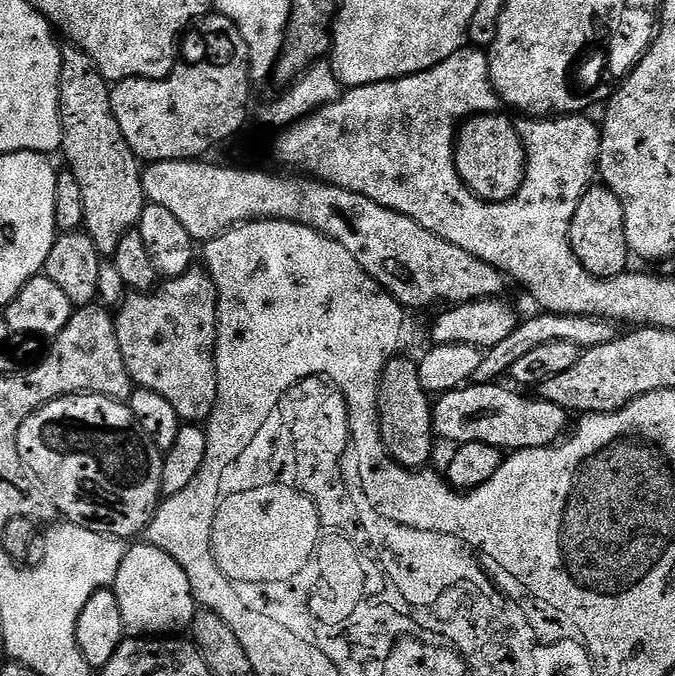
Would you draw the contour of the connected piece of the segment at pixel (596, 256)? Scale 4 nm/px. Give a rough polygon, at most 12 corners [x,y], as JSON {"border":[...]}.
{"border":[[607,186],[578,202],[570,242],[591,276],[629,267],[624,203]]}

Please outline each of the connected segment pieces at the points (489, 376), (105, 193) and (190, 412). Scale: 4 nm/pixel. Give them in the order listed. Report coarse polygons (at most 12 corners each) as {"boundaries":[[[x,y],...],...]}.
{"boundaries":[[[541,311],[484,352],[472,380],[499,381],[546,342],[587,350],[615,340],[601,316]],[[63,49],[62,157],[101,257],[139,225],[142,164],[92,59]],[[203,267],[115,313],[133,385],[181,421],[218,398],[216,287]]]}

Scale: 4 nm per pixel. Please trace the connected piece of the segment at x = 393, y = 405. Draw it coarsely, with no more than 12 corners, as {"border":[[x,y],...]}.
{"border":[[388,361],[379,428],[393,461],[427,464],[436,443],[432,402],[417,363]]}

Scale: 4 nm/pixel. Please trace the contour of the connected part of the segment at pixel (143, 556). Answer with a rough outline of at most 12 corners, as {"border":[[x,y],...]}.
{"border":[[158,546],[125,551],[114,591],[125,633],[168,638],[198,611]]}

